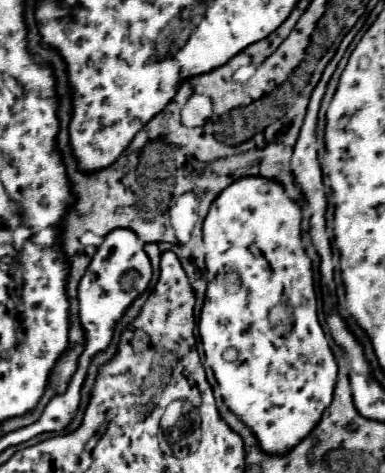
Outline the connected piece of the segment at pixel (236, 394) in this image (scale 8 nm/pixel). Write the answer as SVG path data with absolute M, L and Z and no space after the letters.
M240 178L238 182L230 184L210 206L210 212L206 216L202 226L202 244L206 249L206 279L207 289L205 301L200 312L199 321L196 321L198 336L200 336L206 356L206 364L212 366L216 379L213 393L218 408L218 398L226 402L232 414L236 414L256 436L258 446L262 452L270 456L282 456L288 454L294 446L298 446L320 422L324 410L332 402L332 392L336 384L338 366L334 360L334 354L330 350L330 344L324 336L324 330L320 328L318 316L316 316L316 294L314 294L314 280L312 280L312 264L302 248L300 238L300 208L290 200L286 190L278 186L278 182L270 182L268 178Z

